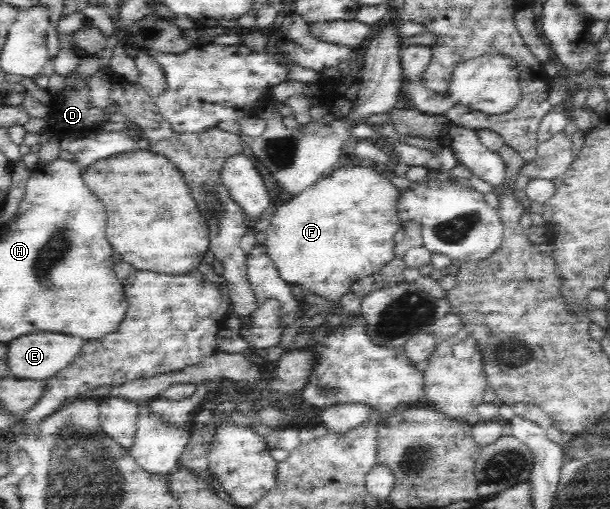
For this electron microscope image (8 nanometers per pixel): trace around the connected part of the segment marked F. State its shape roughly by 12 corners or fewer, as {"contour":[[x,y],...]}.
{"contour":[[353,161],[271,209],[282,280],[340,300],[395,257],[387,170]]}

